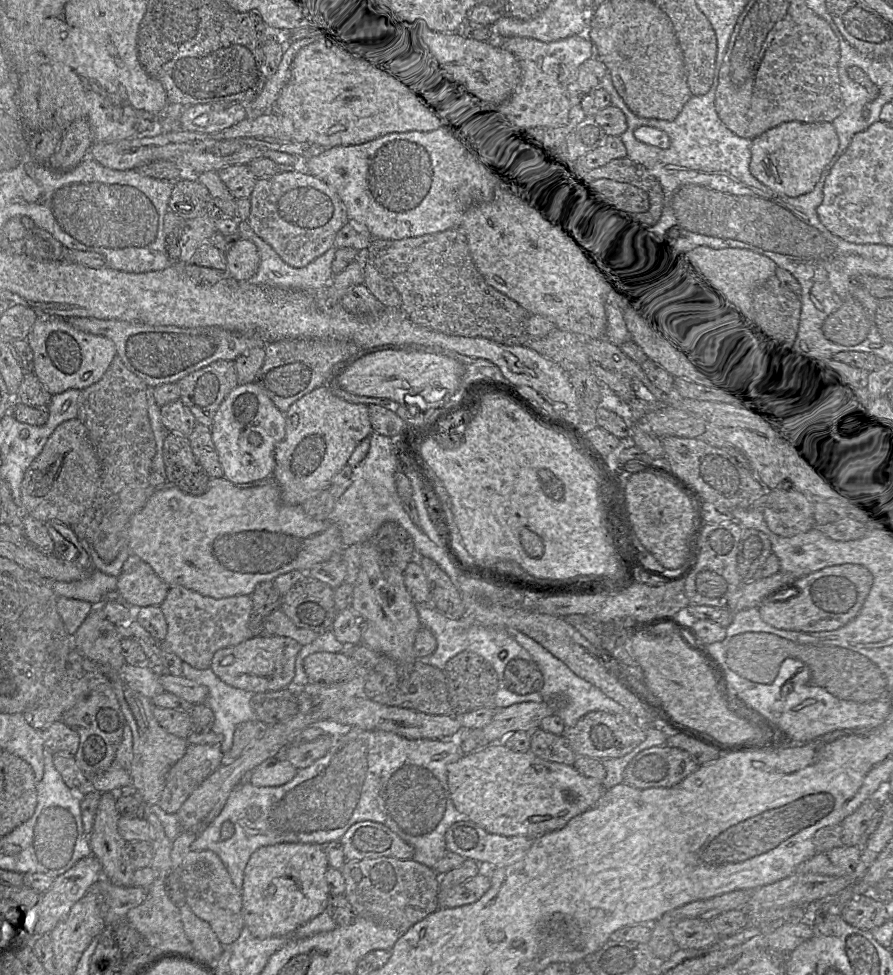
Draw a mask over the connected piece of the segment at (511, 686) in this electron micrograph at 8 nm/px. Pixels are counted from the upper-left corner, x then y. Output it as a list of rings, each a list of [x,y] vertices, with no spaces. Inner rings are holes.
[[[512,659],[505,667],[503,680],[509,691],[520,695],[540,692],[544,685],[543,675],[533,660]]]

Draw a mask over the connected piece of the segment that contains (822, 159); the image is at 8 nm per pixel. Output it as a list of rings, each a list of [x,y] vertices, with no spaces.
[[[790,122],[750,144],[750,174],[776,197],[797,198],[816,187],[835,147],[836,134],[831,123]]]

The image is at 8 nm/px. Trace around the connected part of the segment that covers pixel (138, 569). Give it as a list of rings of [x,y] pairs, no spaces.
[[[135,554],[123,564],[117,576],[117,591],[120,599],[133,610],[150,605],[160,605],[170,586],[153,568]]]

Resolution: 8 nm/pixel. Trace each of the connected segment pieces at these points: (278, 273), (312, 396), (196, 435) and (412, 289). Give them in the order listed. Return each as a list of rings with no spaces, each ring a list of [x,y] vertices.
[[[239,221],[238,231],[243,239],[252,241],[256,245],[260,256],[259,267],[255,275],[249,280],[241,282],[249,282],[266,287],[317,291],[328,285],[334,277],[332,272],[332,262],[336,254],[336,250],[338,249],[335,246],[328,249],[324,254],[320,255],[306,266],[293,267],[283,261],[267,242],[257,236],[248,222]]]
[[[327,386],[304,395],[285,412],[286,435],[275,448],[272,477],[287,505],[301,505],[306,499],[328,488],[333,478],[347,465],[358,444],[374,431],[368,405],[354,404],[335,396]]]
[[[197,424],[187,438],[194,455],[210,478],[224,478],[223,468],[212,440],[211,427]]]
[[[451,228],[440,232],[424,234],[421,236],[408,237],[403,239],[373,239],[369,248],[363,253],[365,259],[369,259],[375,267],[392,282],[402,298],[402,310],[416,324],[447,335],[484,337],[506,345],[524,345],[528,337],[528,320],[530,313],[516,301],[493,287],[482,273],[476,258],[468,244],[467,237],[460,228]]]

